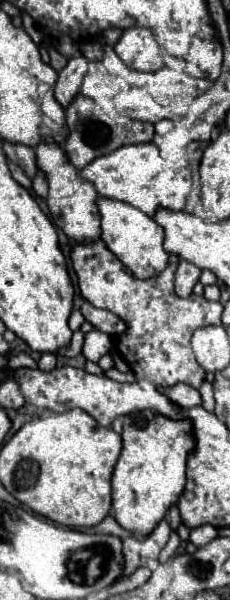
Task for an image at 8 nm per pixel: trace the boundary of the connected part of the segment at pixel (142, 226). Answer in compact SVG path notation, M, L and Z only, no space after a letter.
M101 197L97 203L101 211L101 239L109 247L109 251L115 253L115 257L129 269L133 271L135 277L139 279L151 279L159 275L167 263L169 263L169 253L163 249L163 229L155 223L153 217L141 213L139 209L131 207L129 203L123 201L113 201Z

